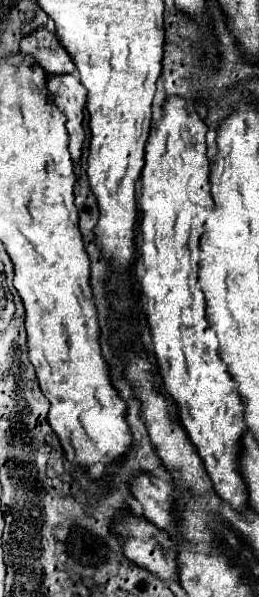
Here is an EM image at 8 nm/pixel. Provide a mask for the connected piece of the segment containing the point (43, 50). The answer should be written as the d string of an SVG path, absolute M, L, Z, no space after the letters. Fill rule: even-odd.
M39 27L33 33L25 35L21 39L21 53L31 53L47 71L47 75L75 71L69 53L65 53L65 47L61 47L61 41L57 39L55 31L47 27Z

